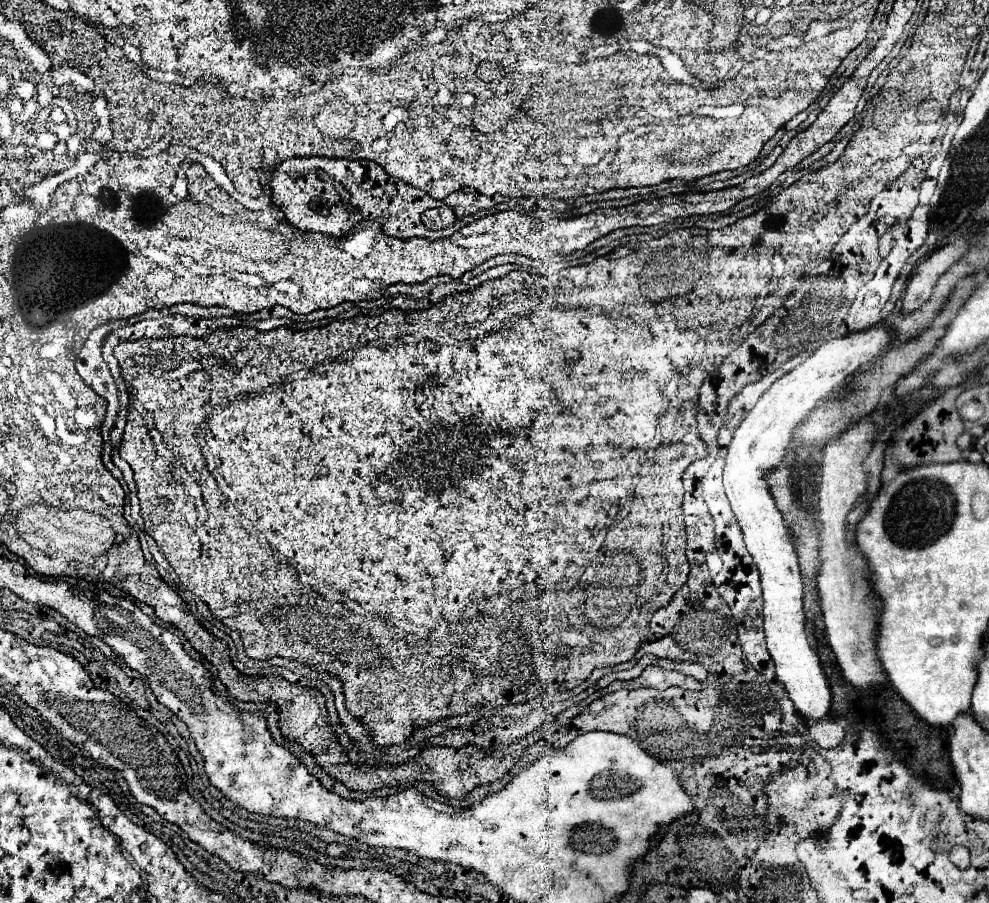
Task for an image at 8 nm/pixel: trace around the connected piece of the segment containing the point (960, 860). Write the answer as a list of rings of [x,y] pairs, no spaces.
[[[954,846],[950,850],[950,862],[960,868],[960,870],[966,870],[970,866],[970,852],[966,846]]]

